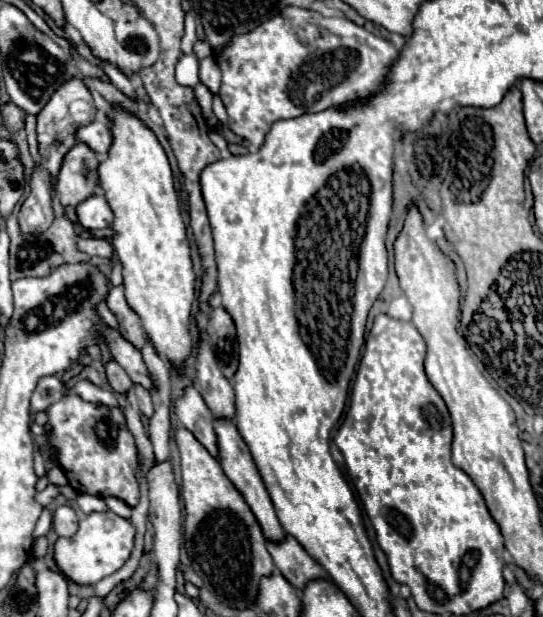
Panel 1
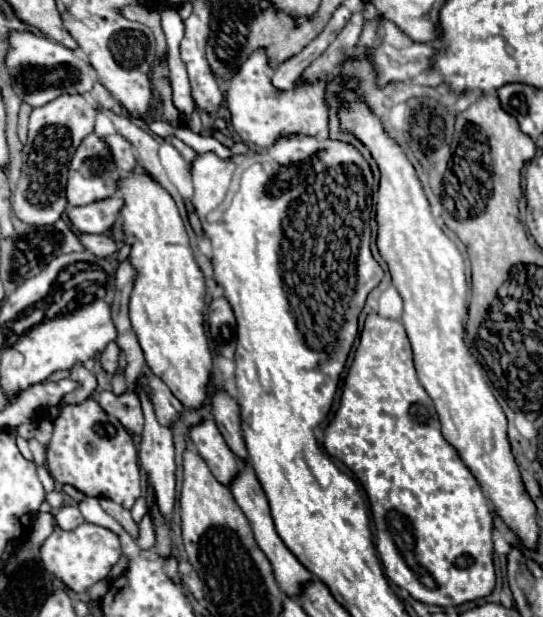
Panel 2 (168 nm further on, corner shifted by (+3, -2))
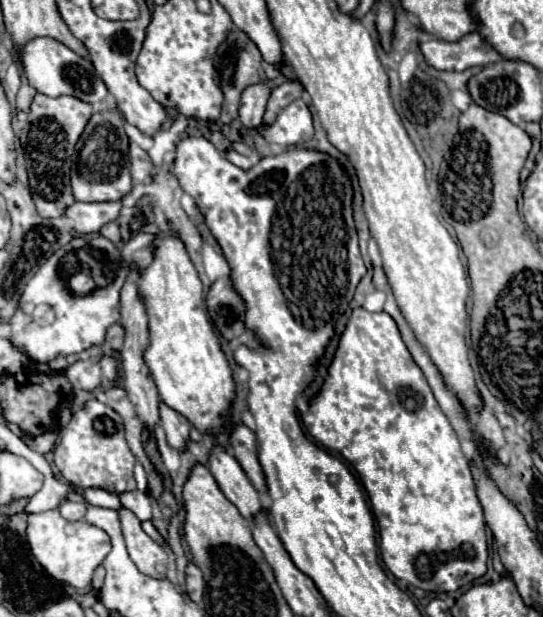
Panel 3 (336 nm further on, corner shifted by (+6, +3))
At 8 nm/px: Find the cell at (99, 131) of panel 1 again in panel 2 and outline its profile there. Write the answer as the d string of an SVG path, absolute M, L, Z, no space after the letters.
M111 134L111 136L103 136L103 142L109 146L109 152L113 154L113 160L117 164L117 168L129 172L137 166L137 160L131 152L129 142L121 136L121 134Z

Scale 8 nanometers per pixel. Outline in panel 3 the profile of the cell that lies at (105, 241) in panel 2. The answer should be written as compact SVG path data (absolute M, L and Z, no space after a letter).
M110 221L110 223L106 223L106 225L100 229L100 235L104 235L106 239L110 239L112 243L120 243L120 241L122 241L118 221Z

